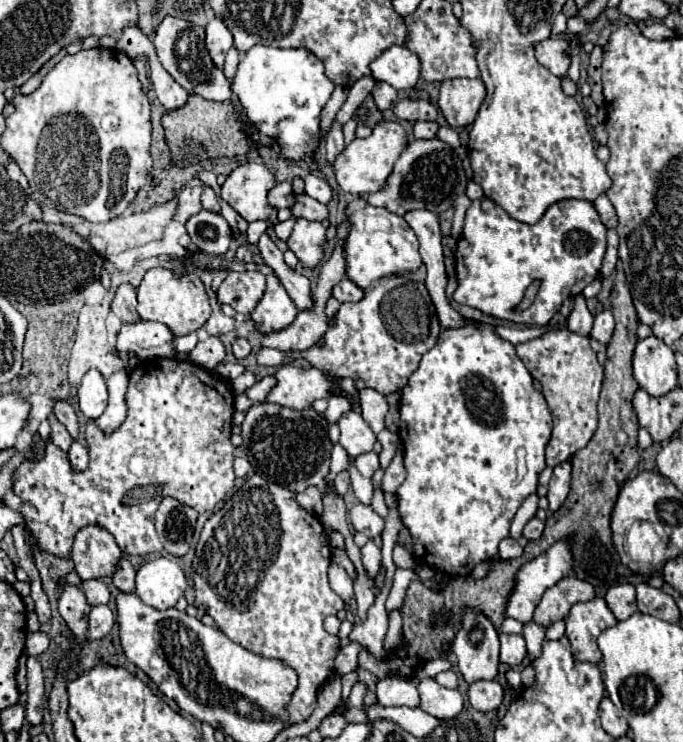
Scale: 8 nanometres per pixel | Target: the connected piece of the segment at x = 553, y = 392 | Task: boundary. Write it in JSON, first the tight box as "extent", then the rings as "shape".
{"extent":[516,328,604,466],"shape":[[[566,328],[550,330],[530,342],[516,346],[518,358],[524,362],[532,378],[540,380],[548,408],[552,410],[554,428],[546,444],[546,464],[556,466],[584,448],[598,426],[598,396],[604,378],[604,366],[596,360],[588,336],[574,334]]]}

